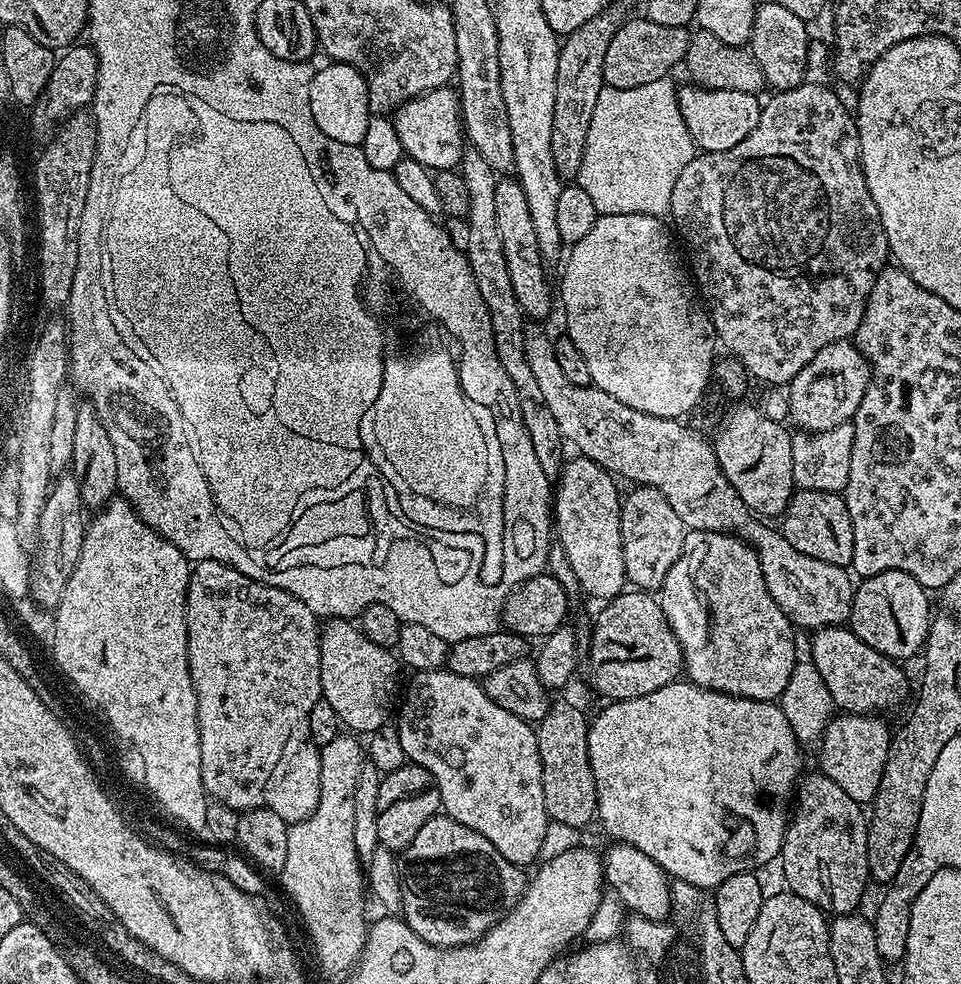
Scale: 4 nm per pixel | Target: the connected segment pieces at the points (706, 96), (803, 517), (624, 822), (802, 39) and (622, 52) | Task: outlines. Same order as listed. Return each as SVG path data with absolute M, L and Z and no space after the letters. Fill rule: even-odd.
M691 82L685 84L685 88L677 91L676 97L682 110L682 122L686 122L686 130L690 130L690 138L700 152L730 150L730 146L738 146L738 142L742 142L742 138L746 138L746 134L758 126L762 100L757 93L701 88Z
M822 490L793 491L788 508L782 517L782 531L786 542L801 554L810 554L822 562L830 562L839 568L848 568L854 554L854 526L850 522L850 510L839 492Z
M677 679L675 684L667 684L662 686L662 690L654 690L654 694L642 694L642 698L630 698L629 700L614 700L595 717L591 717L588 725L588 753L590 754L590 770L594 774L594 782L596 783L596 815L598 824L604 827L604 832L608 836L613 836L613 841L621 844L629 844L638 850L642 850L642 854L646 854L646 858L654 858L654 862L658 862L658 866L662 866L662 870L668 873L672 880L681 880L682 882L690 882L699 888L714 890L726 878L730 878L739 872L750 872L760 870L763 864L768 864L777 859L780 854L780 847L784 841L784 835L788 829L788 821L790 819L790 801L794 796L794 785L801 779L800 772L800 751L802 745L796 739L796 735L790 730L790 722L786 722L786 714L780 709L779 703L770 700L751 700L750 698L742 698L741 696L728 696L724 692L715 692L709 688L703 688L697 684L689 682L687 679Z
M764 2L757 7L754 14L754 30L750 41L753 58L762 66L765 85L776 92L785 92L805 83L808 72L808 46L810 39L807 34L805 20L797 18L790 10L782 6L774 6Z
M643 18L625 19L624 24L610 38L604 63L604 83L609 88L630 90L634 86L646 86L646 82L658 82L669 75L671 68L680 68L688 49L688 28L658 26Z

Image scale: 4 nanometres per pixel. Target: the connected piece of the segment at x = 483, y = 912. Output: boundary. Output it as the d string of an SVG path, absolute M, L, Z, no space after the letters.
M437 814L414 834L410 846L404 849L399 861L400 882L405 893L413 892L424 900L405 899L402 916L420 938L440 948L461 948L463 944L475 944L494 927L499 920L520 901L526 887L526 872L521 865L511 864L478 830L470 830L446 814Z

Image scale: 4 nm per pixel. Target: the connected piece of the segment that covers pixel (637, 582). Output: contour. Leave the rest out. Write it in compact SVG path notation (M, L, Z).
M636 486L633 492L620 502L620 525L622 526L622 562L627 583L633 589L655 593L666 582L670 566L678 562L686 529L682 518L674 514L670 502L658 494L658 490Z

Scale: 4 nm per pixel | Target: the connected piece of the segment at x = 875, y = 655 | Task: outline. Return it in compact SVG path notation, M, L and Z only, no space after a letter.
M837 626L835 628L817 628L811 633L812 656L810 662L822 674L822 682L826 682L829 701L836 704L841 713L844 714L885 714L891 708L896 708L908 696L908 680L899 663L883 656L878 650L866 646L862 638L853 634L851 627Z

